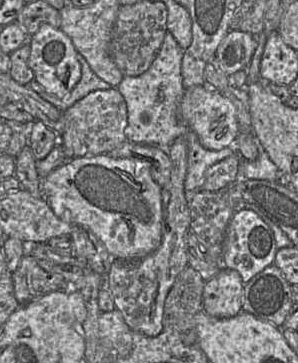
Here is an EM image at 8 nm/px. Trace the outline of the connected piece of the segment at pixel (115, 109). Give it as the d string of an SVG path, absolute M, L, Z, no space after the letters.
M116 88L95 90L62 112L64 131L58 137L66 160L109 154L127 140L125 128L128 124L127 105Z

